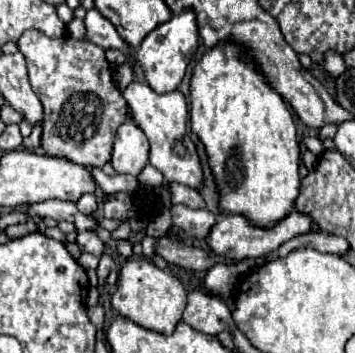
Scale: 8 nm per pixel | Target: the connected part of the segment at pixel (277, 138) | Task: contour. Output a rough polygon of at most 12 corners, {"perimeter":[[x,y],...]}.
{"perimeter":[[246,48],[192,68],[190,124],[220,206],[256,226],[300,190],[284,98]]}

